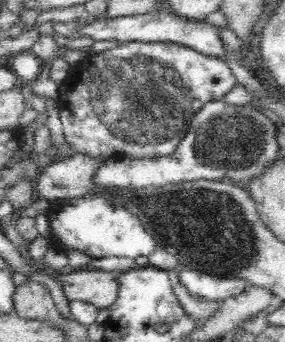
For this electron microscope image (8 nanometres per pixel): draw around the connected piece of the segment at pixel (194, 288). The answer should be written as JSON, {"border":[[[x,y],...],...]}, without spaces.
{"border":[[[188,264],[180,266],[177,279],[194,297],[221,303],[228,297],[242,293],[249,283],[239,277],[212,276],[192,269]]]}

